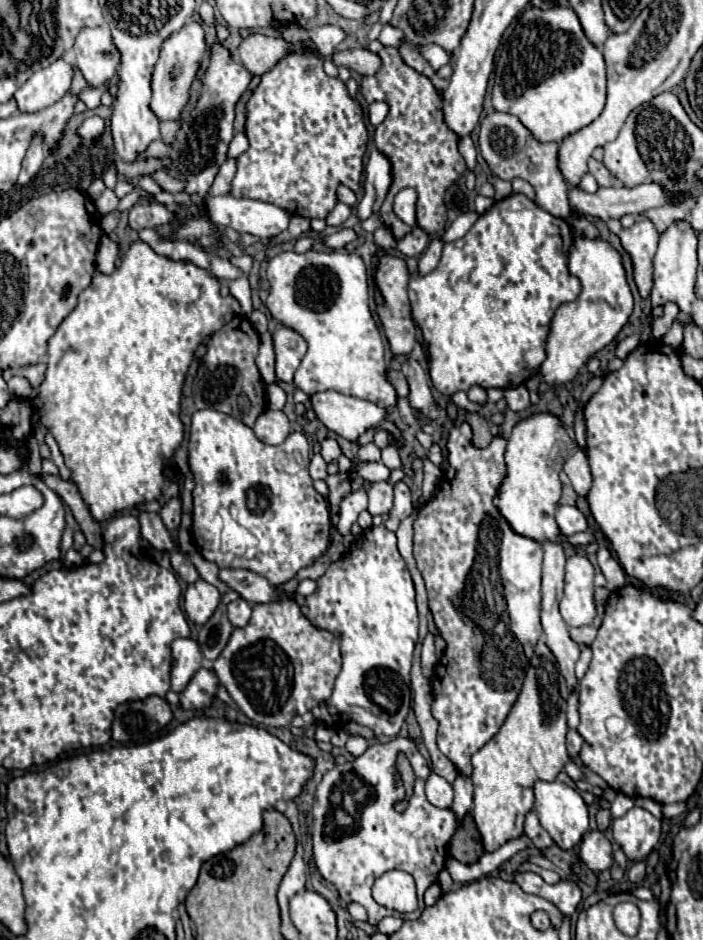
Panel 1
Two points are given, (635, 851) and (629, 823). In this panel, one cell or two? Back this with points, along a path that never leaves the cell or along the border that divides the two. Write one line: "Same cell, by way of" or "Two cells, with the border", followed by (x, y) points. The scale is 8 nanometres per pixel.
Same cell, by way of (633, 836)

